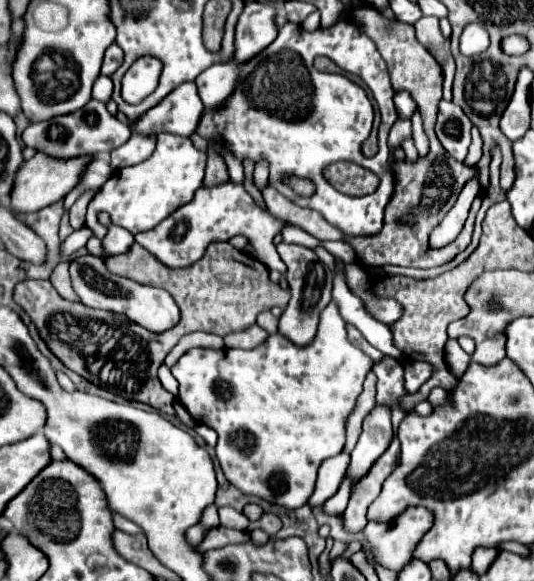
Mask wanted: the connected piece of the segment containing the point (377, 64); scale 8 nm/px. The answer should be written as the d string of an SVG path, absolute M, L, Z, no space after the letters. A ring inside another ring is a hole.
M340 20L330 28L306 32L300 30L298 24L288 22L280 28L278 38L264 52L242 66L240 82L226 106L216 112L204 112L196 132L206 140L220 134L238 160L266 158L270 162L270 184L294 204L318 210L346 236L372 236L382 228L384 206L394 190L394 174L388 166L386 144L388 132L398 118L392 96L394 90L390 86L386 62L382 60L376 44L364 36L356 24ZM316 56L326 56L342 70L358 74L372 90L382 116L376 156L366 158L360 150L360 144L368 138L374 120L374 110L366 92L345 75L318 72L314 68ZM306 110L310 110L307 115ZM336 160L356 162L372 170L380 178L376 192L360 198L336 192L336 188L332 188L322 176L322 170ZM284 176L308 178L314 184L314 194L300 196L284 184Z

